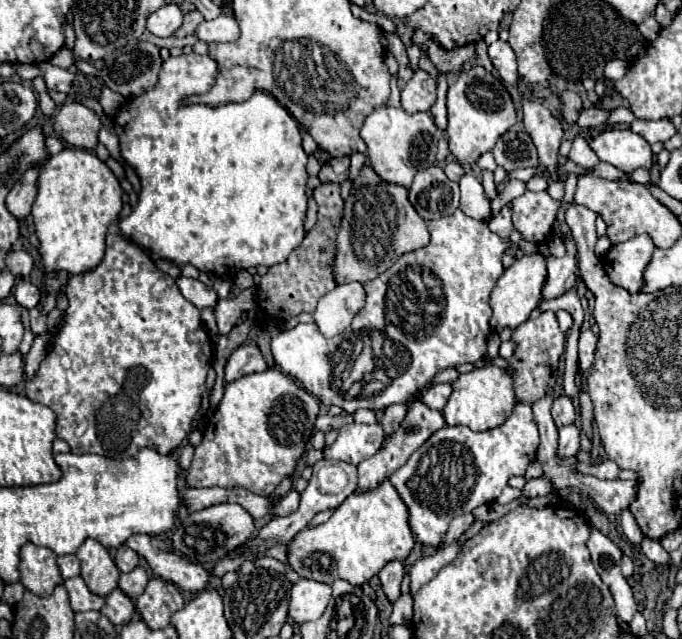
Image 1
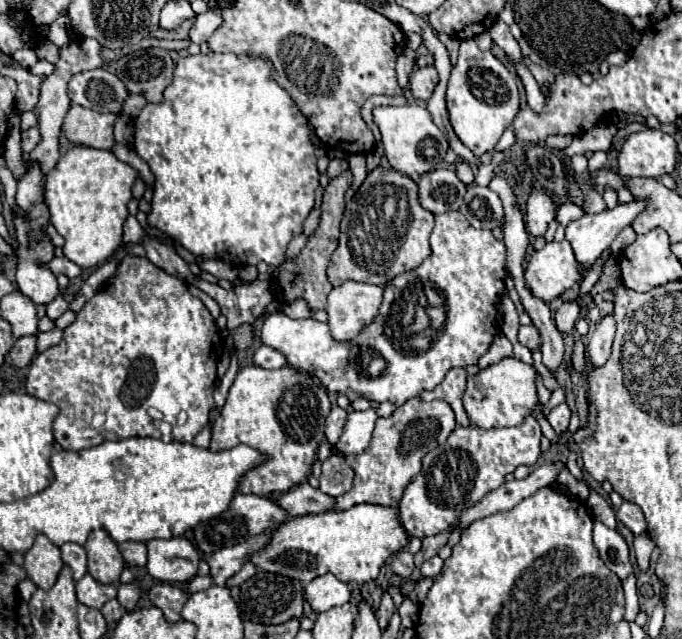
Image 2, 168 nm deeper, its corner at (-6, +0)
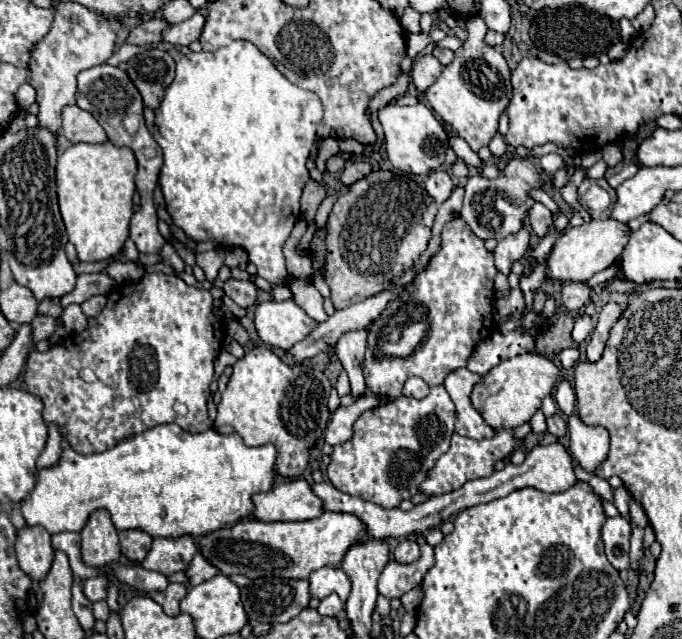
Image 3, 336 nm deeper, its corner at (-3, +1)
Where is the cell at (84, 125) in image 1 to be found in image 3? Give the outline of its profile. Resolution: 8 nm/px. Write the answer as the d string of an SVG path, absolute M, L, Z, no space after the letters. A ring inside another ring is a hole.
M66 106L62 110L62 134L74 144L76 142L100 144L108 140L104 128L94 120L94 116L90 116L90 112L78 106Z

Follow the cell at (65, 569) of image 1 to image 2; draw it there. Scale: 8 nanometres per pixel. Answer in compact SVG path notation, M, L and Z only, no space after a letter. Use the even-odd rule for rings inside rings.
M77 543L61 545L61 557L71 567L75 581L79 581L87 573L87 557L85 557L85 549L81 545L77 545Z

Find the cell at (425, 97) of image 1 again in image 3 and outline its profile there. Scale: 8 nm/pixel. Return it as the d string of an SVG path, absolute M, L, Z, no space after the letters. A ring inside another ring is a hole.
M432 54L420 56L412 66L412 82L418 88L418 92L426 92L428 86L432 86L438 80L442 68L444 66Z

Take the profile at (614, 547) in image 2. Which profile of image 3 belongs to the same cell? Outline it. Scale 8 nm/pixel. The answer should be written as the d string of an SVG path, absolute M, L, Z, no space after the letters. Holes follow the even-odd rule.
M622 516L608 518L606 524L602 526L602 540L604 540L604 550L610 560L610 564L616 570L628 570L628 550L630 550L630 522L624 520Z

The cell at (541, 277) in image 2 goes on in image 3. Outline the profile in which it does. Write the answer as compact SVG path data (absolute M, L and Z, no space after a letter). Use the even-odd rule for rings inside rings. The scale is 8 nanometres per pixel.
M606 218L606 220L590 220L578 228L572 228L568 232L564 232L564 236L558 238L558 242L554 244L552 256L548 260L548 276L552 280L590 280L596 272L606 270L612 262L616 262L626 244L630 240L630 228L628 224L622 224L614 218Z

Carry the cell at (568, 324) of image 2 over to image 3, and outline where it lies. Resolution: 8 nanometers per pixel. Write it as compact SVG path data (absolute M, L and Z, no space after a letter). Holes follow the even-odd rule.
M564 282L562 284L562 306L570 312L576 312L584 308L584 304L590 300L590 286L586 282Z

